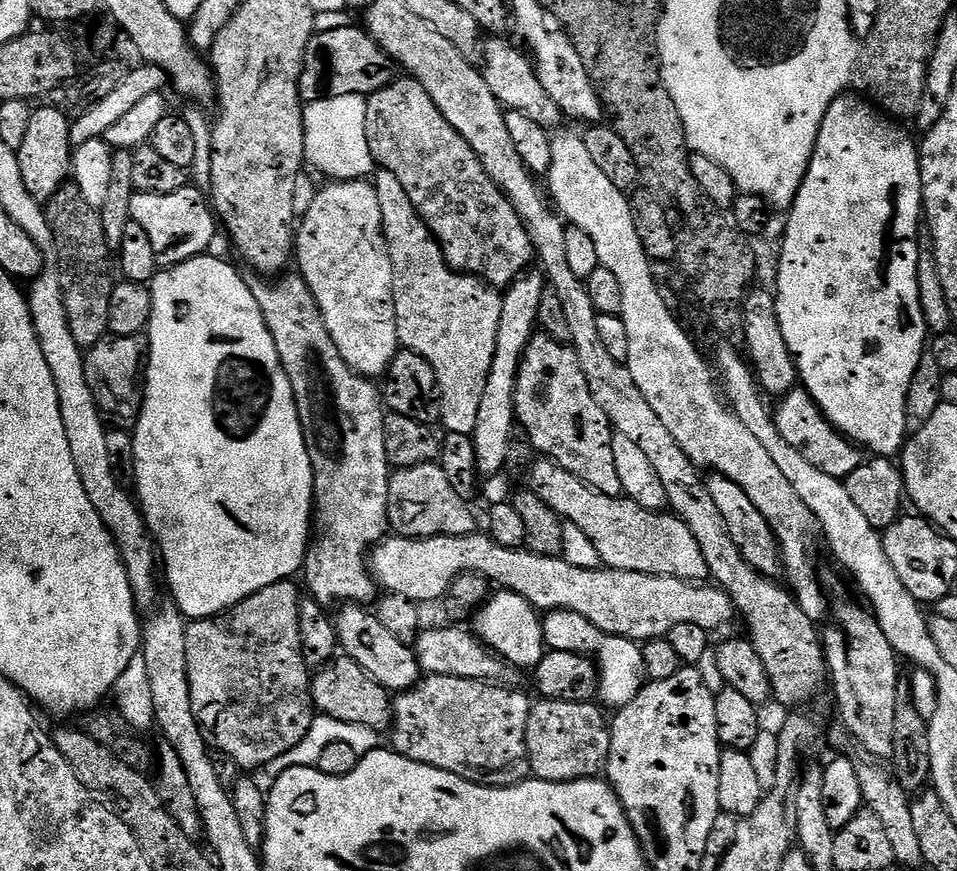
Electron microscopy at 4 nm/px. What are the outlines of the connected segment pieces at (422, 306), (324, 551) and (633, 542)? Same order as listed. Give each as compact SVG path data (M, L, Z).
M377 171L374 183L392 263L396 333L407 351L417 352L434 366L440 387L439 423L444 424L443 431L472 436L478 426L478 406L482 406L482 394L496 353L501 293L477 277L449 268L440 243L422 222L394 174Z
M252 274L247 277L247 282L250 294L254 294L262 310L262 318L274 338L278 358L286 370L286 378L290 378L304 441L310 454L314 511L302 577L308 583L307 595L319 604L328 606L331 600L336 600L368 606L378 596L378 585L372 575L368 555L373 545L385 539L390 528L388 487L392 478L384 437L386 408L382 403L381 389L377 385L375 388L372 385L375 383L369 377L357 374L338 354L338 346L334 346L330 330L326 330L322 310L318 310L318 302L314 294L310 294L310 286L306 286L299 274L288 275L271 280Z
M547 458L533 459L526 475L528 475L527 491L542 498L542 502L546 502L546 506L550 506L550 510L559 514L561 521L568 521L578 526L586 537L594 542L594 547L601 556L601 565L638 574L676 576L680 580L693 582L704 582L709 579L706 558L702 558L702 546L698 546L698 538L694 538L694 534L690 534L690 526L686 526L686 522L682 522L675 514L660 516L664 514L638 506L638 502L627 499L623 495L602 494L595 488L590 488L586 481L570 474L570 470L558 466Z

